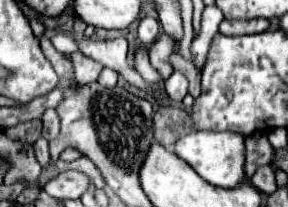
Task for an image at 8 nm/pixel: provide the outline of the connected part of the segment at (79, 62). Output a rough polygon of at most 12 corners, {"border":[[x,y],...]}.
{"border":[[74,52],[78,84],[98,80],[100,64]]}

